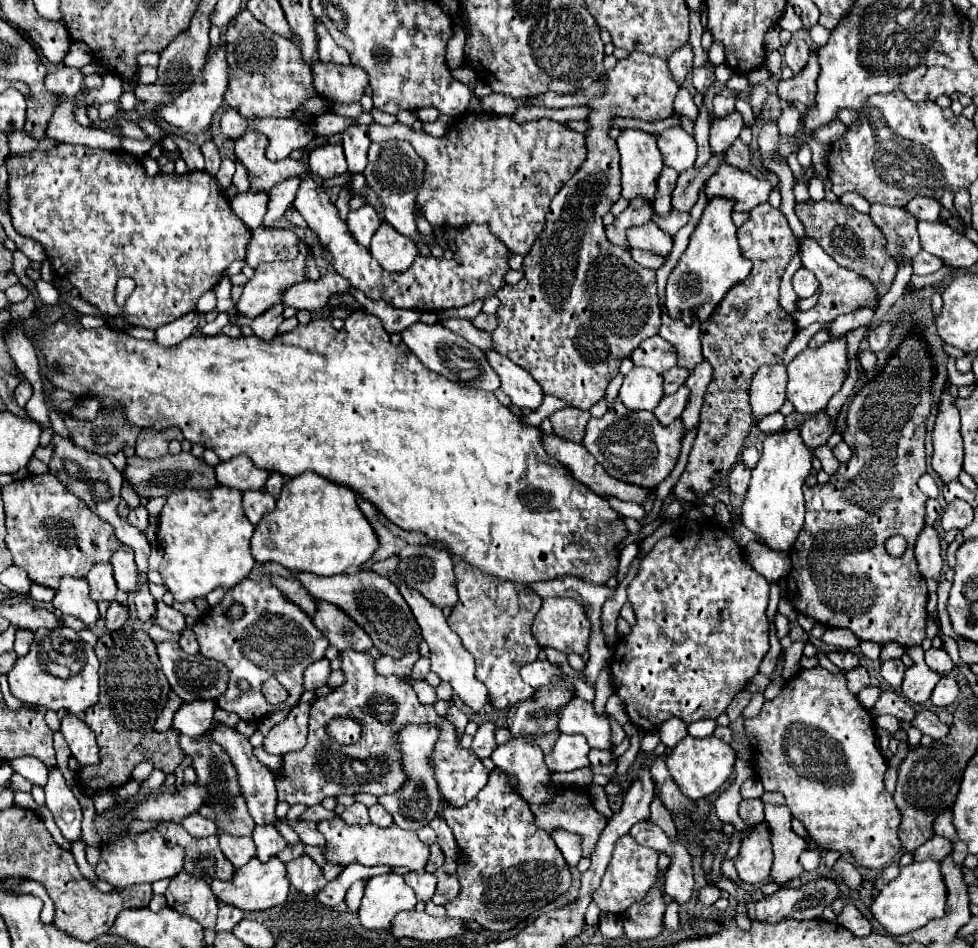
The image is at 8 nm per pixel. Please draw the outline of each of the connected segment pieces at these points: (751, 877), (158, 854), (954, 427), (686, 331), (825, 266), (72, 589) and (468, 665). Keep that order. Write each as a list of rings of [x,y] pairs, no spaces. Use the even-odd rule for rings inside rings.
[[[766,823],[756,825],[754,833],[742,841],[734,865],[744,883],[762,883],[768,879],[772,867],[772,845]]]
[[[156,831],[140,833],[132,839],[132,835],[122,835],[112,839],[102,847],[100,861],[94,867],[98,879],[108,881],[114,889],[126,889],[138,883],[154,883],[158,879],[170,879],[174,873],[184,869],[184,849],[182,847],[168,847],[166,839]]]
[[[946,379],[938,401],[938,415],[932,429],[932,469],[944,483],[950,483],[962,471],[962,437],[960,415],[956,413],[956,397],[950,393],[950,381]]]
[[[664,305],[660,337],[664,337],[668,343],[676,347],[680,367],[694,369],[694,365],[704,359],[700,351],[700,321],[692,321],[692,325],[684,325],[684,321],[674,321],[672,317],[668,317]]]
[[[806,237],[802,247],[800,247],[800,257],[802,257],[802,265],[806,269],[812,269],[812,273],[816,273],[816,277],[820,281],[820,287],[822,287],[822,295],[818,299],[818,305],[812,307],[810,311],[794,313],[798,329],[804,329],[804,327],[808,327],[810,323],[816,323],[816,321],[830,323],[832,319],[836,319],[840,315],[846,315],[846,313],[854,313],[862,307],[870,307],[870,309],[878,307],[880,295],[878,295],[876,285],[872,285],[872,281],[868,281],[866,277],[860,277],[858,273],[852,273],[850,269],[844,269],[844,267],[836,265],[836,261],[830,255],[826,255],[824,249],[816,241]]]
[[[62,577],[60,587],[56,589],[56,595],[52,599],[52,605],[56,607],[56,611],[64,615],[74,615],[86,625],[94,625],[100,619],[98,603],[92,601],[86,579]]]
[[[392,573],[390,579],[392,579],[392,583],[400,589],[402,597],[404,597],[406,603],[410,605],[412,615],[416,617],[416,621],[418,621],[418,625],[420,625],[420,629],[422,629],[422,637],[424,637],[424,641],[426,641],[428,647],[430,647],[428,659],[430,659],[430,663],[432,663],[432,671],[434,671],[442,681],[450,683],[452,689],[454,689],[454,693],[460,697],[460,701],[462,701],[464,705],[468,705],[472,711],[484,709],[484,707],[490,703],[488,689],[486,689],[484,683],[480,683],[480,681],[476,679],[476,675],[474,675],[474,659],[472,659],[472,655],[462,647],[460,637],[458,637],[456,633],[452,633],[452,629],[448,627],[446,617],[442,615],[442,611],[440,611],[436,605],[432,605],[430,601],[426,601],[418,591],[408,589],[408,587],[400,581],[400,577],[398,577],[396,573]]]

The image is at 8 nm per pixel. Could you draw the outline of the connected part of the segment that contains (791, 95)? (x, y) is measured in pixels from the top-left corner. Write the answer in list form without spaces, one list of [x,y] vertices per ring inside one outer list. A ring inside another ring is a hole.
[[[818,49],[810,51],[810,59],[808,65],[794,75],[790,81],[780,81],[778,85],[778,95],[780,99],[792,99],[792,101],[802,101],[804,105],[812,105],[812,97],[816,93],[816,77],[820,71],[820,63],[818,63]]]

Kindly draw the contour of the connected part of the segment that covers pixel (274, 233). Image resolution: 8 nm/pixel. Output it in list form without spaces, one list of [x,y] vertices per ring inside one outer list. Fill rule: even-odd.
[[[264,229],[252,231],[246,263],[256,269],[264,261],[288,261],[298,253],[298,235],[288,229]]]

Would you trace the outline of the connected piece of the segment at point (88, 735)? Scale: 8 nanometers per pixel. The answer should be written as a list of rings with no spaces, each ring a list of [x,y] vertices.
[[[66,713],[62,717],[62,735],[70,747],[70,753],[78,759],[80,767],[98,763],[100,749],[96,745],[96,735],[82,719],[72,713]]]

